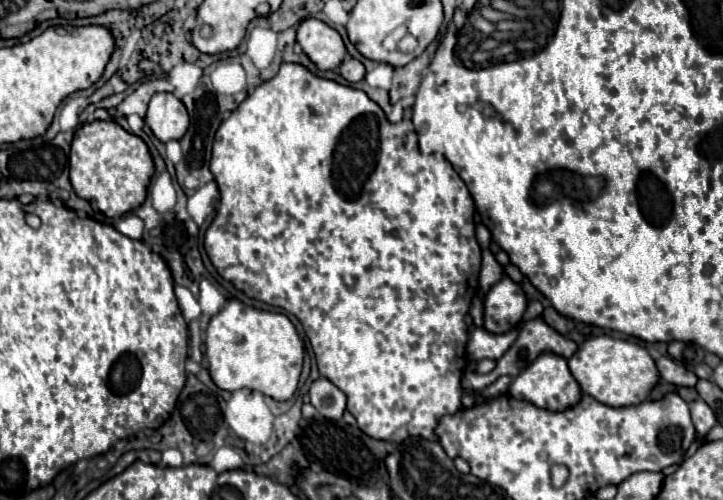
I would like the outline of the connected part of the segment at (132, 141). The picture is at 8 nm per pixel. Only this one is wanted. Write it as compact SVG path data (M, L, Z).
M92 121L88 125L82 125L72 141L70 151L70 181L78 197L86 199L94 209L102 211L106 217L122 217L124 213L134 211L140 207L146 199L146 189L150 185L150 179L154 175L154 161L146 147L146 143L128 131L124 131L116 121Z

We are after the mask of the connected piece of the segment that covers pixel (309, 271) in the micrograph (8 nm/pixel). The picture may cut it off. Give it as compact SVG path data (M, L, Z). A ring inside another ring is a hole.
M282 63L276 77L258 85L220 125L212 147L210 169L220 189L220 207L204 239L212 265L224 279L234 283L234 287L244 291L248 297L280 307L300 319L312 343L320 375L344 389L348 397L348 411L356 417L358 427L374 439L400 443L404 437L418 435L436 441L436 437L432 437L436 421L462 409L460 379L466 365L464 345L468 341L464 315L468 313L470 301L478 289L482 259L480 245L474 235L472 195L454 167L446 159L440 161L440 165L442 163L444 169L438 169L438 163L434 165L432 159L420 153L412 121L406 119L400 123L390 123L380 105L374 103L364 91L316 77L298 63Z

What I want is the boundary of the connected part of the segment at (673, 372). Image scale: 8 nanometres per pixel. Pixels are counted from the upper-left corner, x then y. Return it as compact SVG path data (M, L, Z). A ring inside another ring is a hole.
M660 357L656 361L656 367L658 367L658 373L664 381L672 383L672 385L680 385L680 387L694 387L698 377L686 369L684 365L676 363L672 357Z

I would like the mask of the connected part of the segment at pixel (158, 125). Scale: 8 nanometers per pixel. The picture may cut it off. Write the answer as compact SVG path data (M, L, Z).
M156 93L148 105L146 125L160 141L182 139L188 129L188 111L174 93Z

